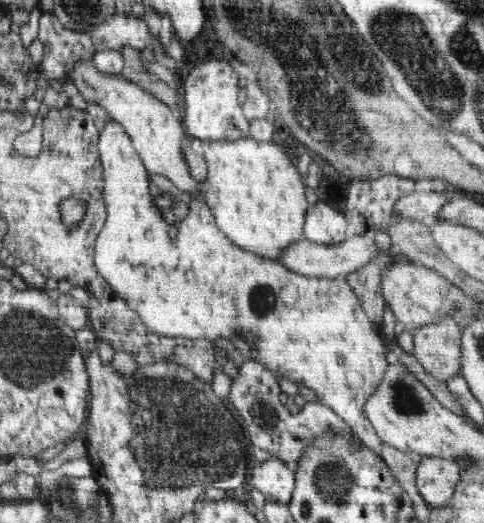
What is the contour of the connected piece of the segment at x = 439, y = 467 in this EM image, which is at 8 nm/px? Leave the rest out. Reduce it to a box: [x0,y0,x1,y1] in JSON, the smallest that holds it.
[416,456,462,507]

